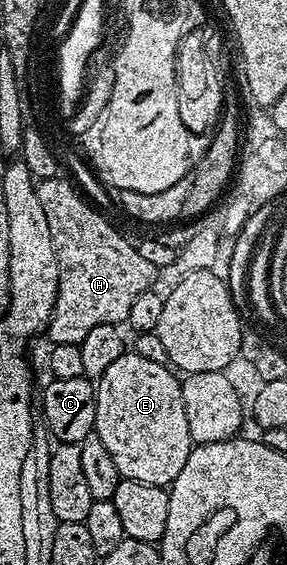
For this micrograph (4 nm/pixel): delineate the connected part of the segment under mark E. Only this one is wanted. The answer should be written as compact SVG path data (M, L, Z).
M133 350L124 351L123 356L117 358L117 362L113 362L113 366L109 366L109 370L105 370L105 374L98 377L97 383L95 384L95 426L93 432L94 435L101 438L101 442L105 442L105 450L109 450L109 455L113 457L113 462L117 466L117 470L122 479L136 480L137 482L152 484L158 488L167 488L177 478L177 474L181 474L181 469L184 468L185 462L189 458L193 447L189 434L188 419L185 418L185 405L182 401L180 377L167 364L149 362L149 358L141 358Z

